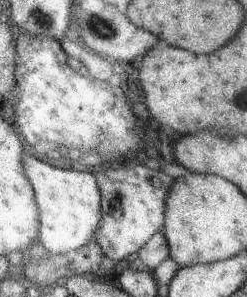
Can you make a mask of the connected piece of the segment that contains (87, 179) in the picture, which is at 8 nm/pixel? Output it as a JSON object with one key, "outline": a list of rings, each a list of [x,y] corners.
{"outline":[[[28,150],[22,155],[23,171],[33,187],[38,207],[38,240],[49,253],[70,255],[89,240],[100,220],[100,199],[93,173],[60,169],[39,160]]]}

